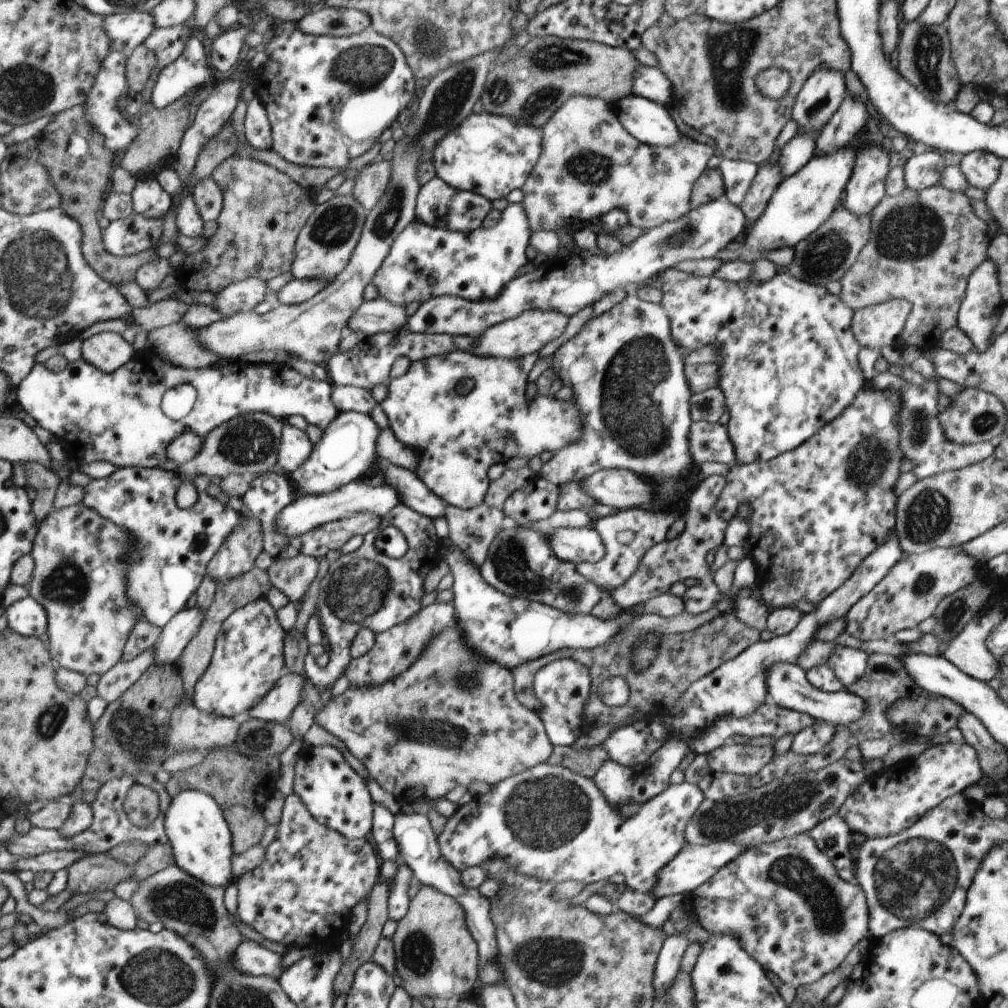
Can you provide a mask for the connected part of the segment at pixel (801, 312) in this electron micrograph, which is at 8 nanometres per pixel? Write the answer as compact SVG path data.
M780 270L768 282L728 282L728 280L720 280L720 278L710 275L688 278L688 280L682 282L665 282L659 286L663 292L661 305L665 308L671 320L672 338L679 350L686 355L694 352L694 350L700 350L704 346L710 346L710 344L720 348L720 360L717 362L720 366L720 384L718 387L725 396L725 408L728 409L728 414L730 414L730 419L725 427L730 442L734 446L735 464L768 462L785 452L798 448L800 444L814 436L820 428L824 428L828 422L832 422L836 416L840 416L846 408L849 408L854 402L854 396L858 394L858 390L864 386L866 379L860 364L858 364L858 352L860 352L861 346L854 338L851 329L853 310L850 310L848 305L838 298L838 295L830 294L825 286L808 284L808 282L798 280L796 276L792 276L790 273L786 274Z

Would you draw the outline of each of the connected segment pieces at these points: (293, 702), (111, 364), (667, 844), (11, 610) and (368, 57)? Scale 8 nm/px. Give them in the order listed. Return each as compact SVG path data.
M285 672L276 686L247 715L266 722L286 723L302 700L305 675Z
M102 332L83 340L81 349L81 359L104 373L118 370L137 352L124 335L115 332Z
M542 762L524 772L518 772L514 776L510 776L498 784L491 786L490 790L486 794L480 794L477 797L467 798L463 805L459 805L453 815L449 816L444 824L444 829L440 835L437 836L438 846L442 853L442 858L447 860L458 872L464 872L468 868L473 866L480 866L484 864L486 860L494 858L494 856L500 856L506 860L508 866L516 868L518 874L522 876L530 876L530 878L538 878L540 882L550 882L554 887L562 882L582 882L587 886L592 882L598 882L598 880L606 880L613 874L620 872L622 876L625 876L625 884L633 891L640 891L644 894L652 892L656 882L658 882L658 874L660 870L686 846L686 838L684 838L684 830L686 830L686 824L688 820L692 818L692 814L696 812L696 809L706 803L706 798L699 789L699 786L688 784L684 781L682 784L676 784L676 786L669 785L664 792L657 794L654 798L646 801L640 810L632 816L632 818L622 818L618 812L615 811L615 807L608 804L608 801L604 798L604 794L598 790L596 784L594 784L593 778L583 776L578 772L574 772L569 768L562 767L560 765L552 765L549 762Z
M30 596L14 602L6 610L6 624L22 636L42 636L47 632L47 610Z
M282 22L282 24L273 24L274 36L272 40L266 44L266 56L268 56L267 62L264 63L262 72L266 74L268 70L268 80L266 80L266 86L263 88L256 88L254 92L258 92L261 98L261 102L266 109L266 114L271 124L271 136L272 146L271 149L282 156L286 162L290 164L302 166L302 167L322 167L322 168L342 168L343 172L349 172L349 166L352 165L354 158L362 156L364 152L370 150L382 133L387 130L391 130L395 125L395 120L398 115L406 108L406 105L411 102L412 96L415 96L416 90L414 86L414 74L410 70L410 66L406 64L406 58L402 54L402 50L390 40L390 38L382 36L371 26L368 26L366 30L350 36L333 37L328 35L310 36L310 34L304 34L298 30L298 24L296 22Z

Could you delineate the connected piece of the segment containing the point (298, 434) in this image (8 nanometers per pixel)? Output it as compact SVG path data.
M283 423L280 446L278 447L277 462L282 468L292 474L298 470L312 452L312 442L306 432L302 432L295 426Z

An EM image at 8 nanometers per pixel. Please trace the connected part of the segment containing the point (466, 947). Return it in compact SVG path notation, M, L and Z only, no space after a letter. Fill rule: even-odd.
M422 884L410 900L406 916L397 922L392 944L398 983L411 998L460 1000L478 982L480 953L468 930L464 908L430 884Z

